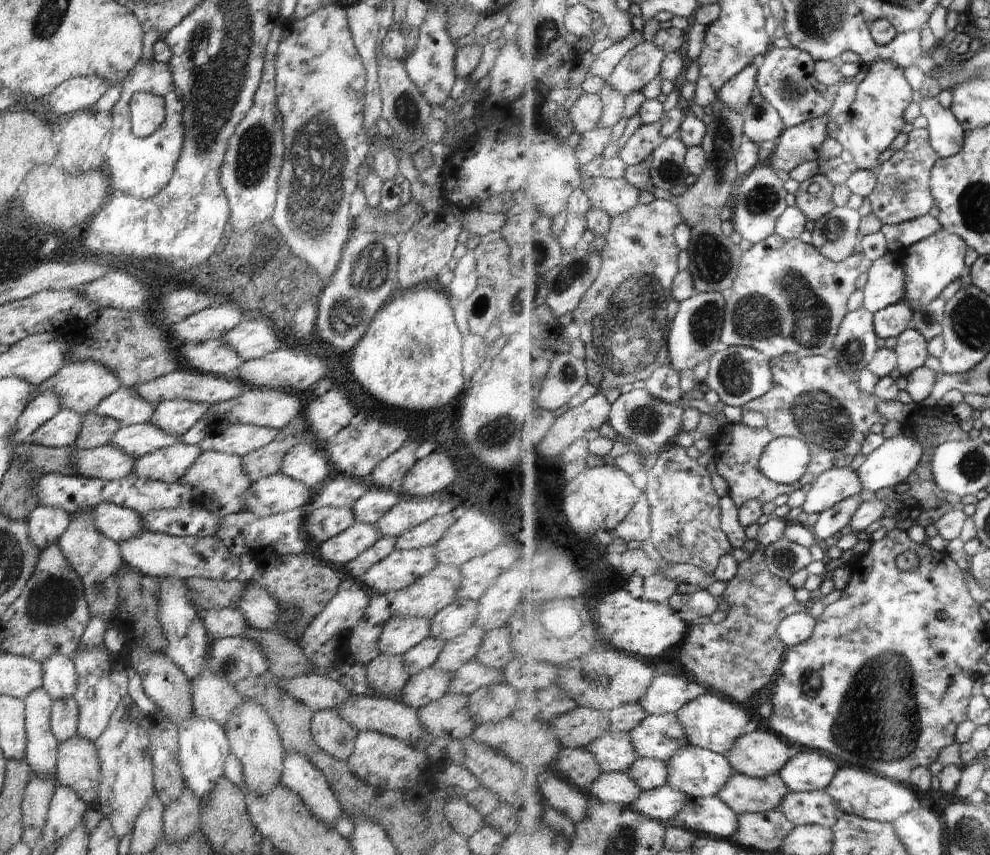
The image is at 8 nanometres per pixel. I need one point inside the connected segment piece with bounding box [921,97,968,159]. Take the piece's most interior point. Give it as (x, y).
(948, 134)

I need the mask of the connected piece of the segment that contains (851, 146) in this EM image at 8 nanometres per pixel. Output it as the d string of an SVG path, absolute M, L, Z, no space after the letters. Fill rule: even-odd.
M879 60L866 67L867 76L859 84L856 102L852 105L850 121L842 125L838 139L855 156L854 168L878 170L880 156L894 144L906 124L906 111L914 102L912 84L905 68L897 62Z

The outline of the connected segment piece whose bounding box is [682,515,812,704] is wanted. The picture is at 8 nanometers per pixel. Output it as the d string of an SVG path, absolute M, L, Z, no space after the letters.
M772 515L771 519L765 524L760 526L758 537L761 547L745 560L739 563L739 571L734 580L728 583L728 587L722 595L724 605L727 608L728 616L719 623L702 624L696 626L686 644L684 644L684 668L696 676L698 682L703 685L717 690L719 694L726 696L728 699L733 699L737 703L747 702L760 690L764 690L780 672L782 664L784 664L784 652L788 648L787 644L782 642L781 633L779 628L784 620L788 619L790 615L796 613L808 613L812 607L810 602L799 602L796 598L796 587L791 581L776 578L776 575L769 569L767 563L767 548L774 544L778 539L784 538L787 533L790 523L785 518L779 518Z

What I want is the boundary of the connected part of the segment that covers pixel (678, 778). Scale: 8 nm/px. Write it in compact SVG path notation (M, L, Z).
M686 745L668 762L670 767L669 783L675 789L685 792L690 797L715 797L721 794L722 789L730 782L736 773L734 765L725 753Z

